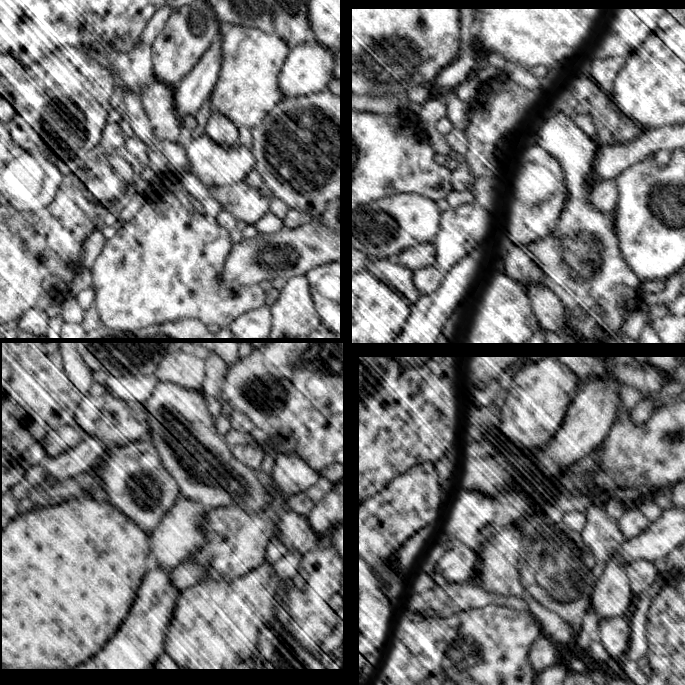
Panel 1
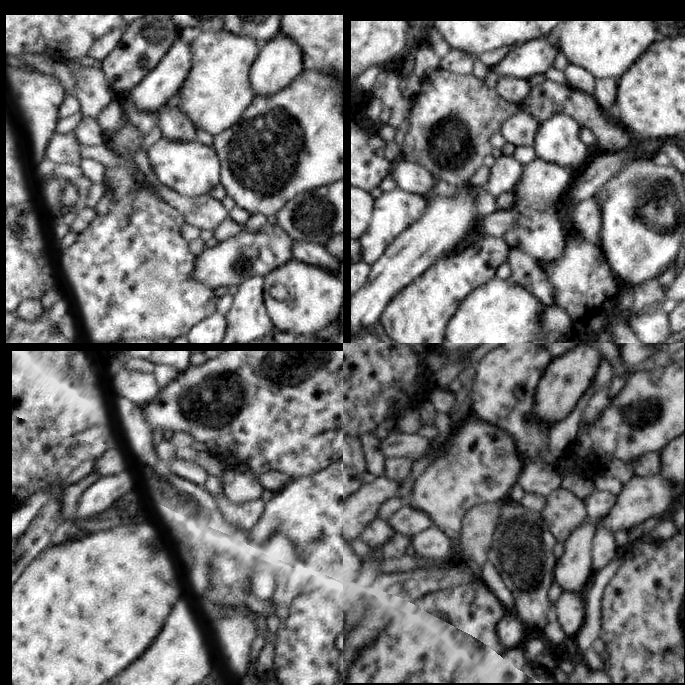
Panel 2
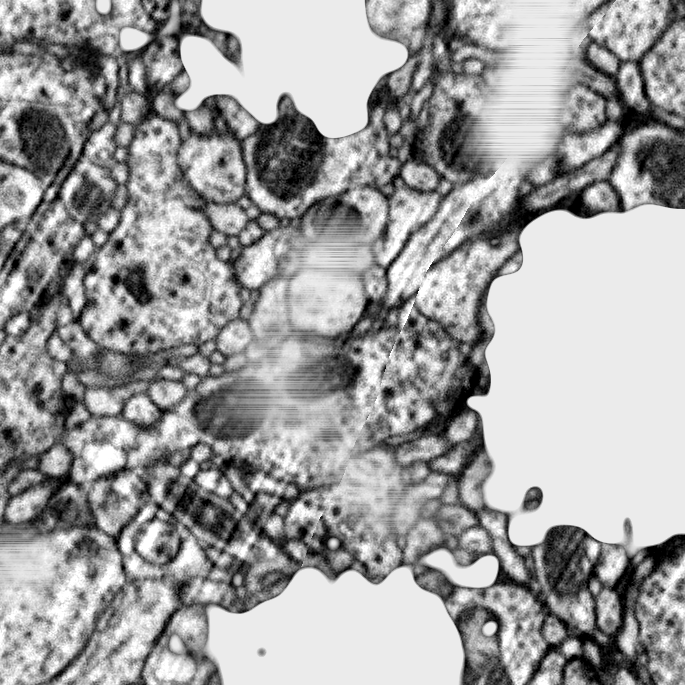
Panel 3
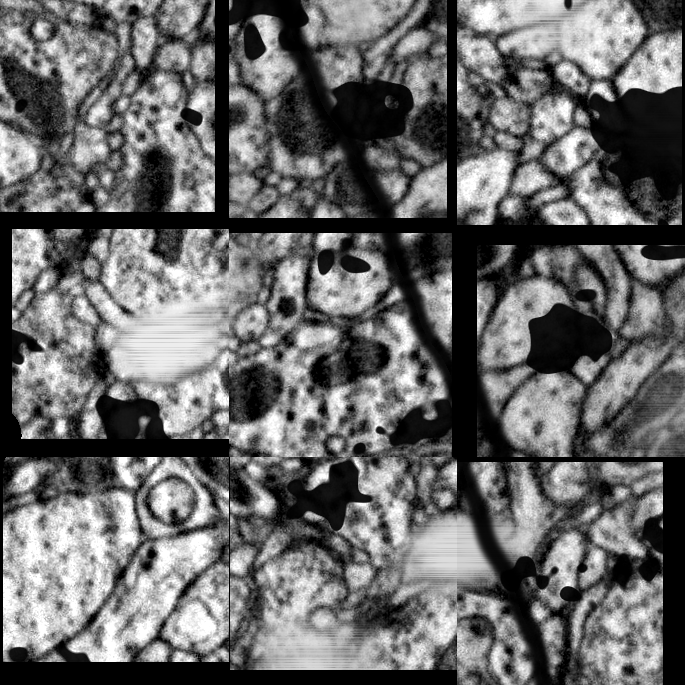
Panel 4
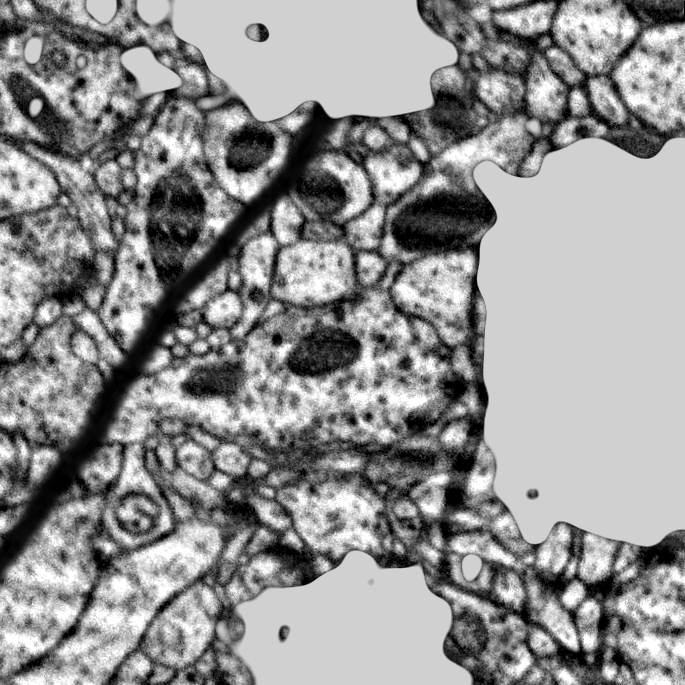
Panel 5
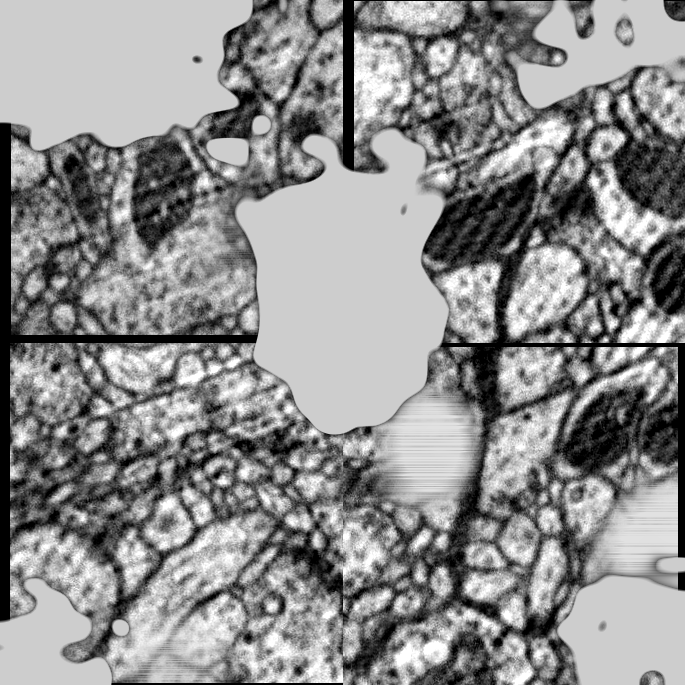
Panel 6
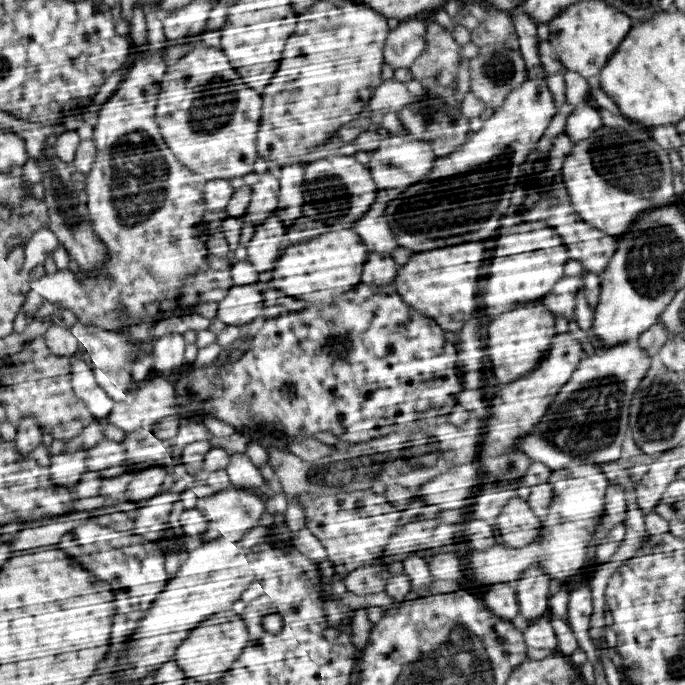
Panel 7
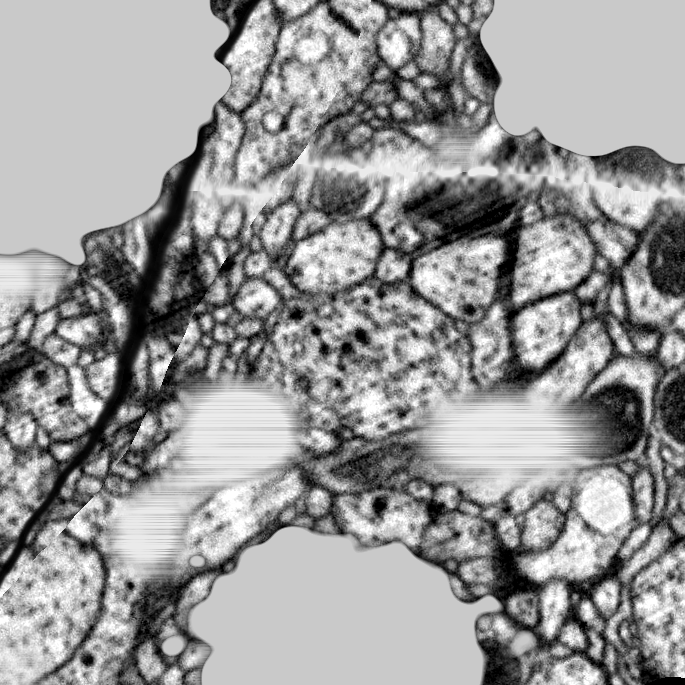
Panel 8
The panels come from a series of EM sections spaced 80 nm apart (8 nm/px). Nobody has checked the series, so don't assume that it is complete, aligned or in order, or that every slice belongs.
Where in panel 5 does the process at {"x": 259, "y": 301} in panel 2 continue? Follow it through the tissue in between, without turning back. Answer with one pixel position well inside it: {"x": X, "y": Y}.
{"x": 257, "y": 261}

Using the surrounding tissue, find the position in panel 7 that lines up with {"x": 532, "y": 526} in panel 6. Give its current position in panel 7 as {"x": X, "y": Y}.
{"x": 527, "y": 506}

